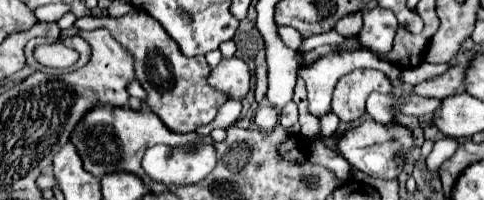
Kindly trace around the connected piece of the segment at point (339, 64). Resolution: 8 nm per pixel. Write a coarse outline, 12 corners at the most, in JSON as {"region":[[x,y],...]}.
{"region":[[368,50],[329,52],[299,66],[309,112],[321,116],[341,76],[362,68],[381,70],[393,86],[399,68]]}

